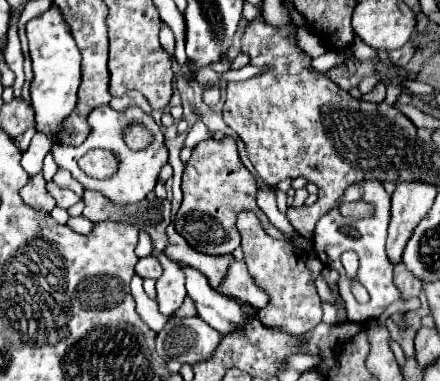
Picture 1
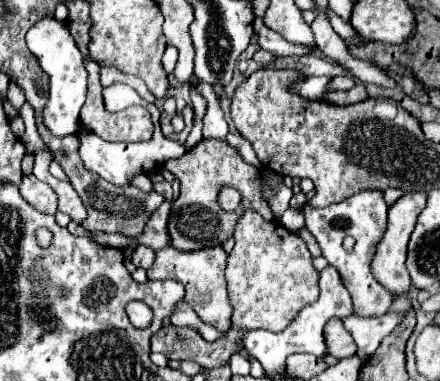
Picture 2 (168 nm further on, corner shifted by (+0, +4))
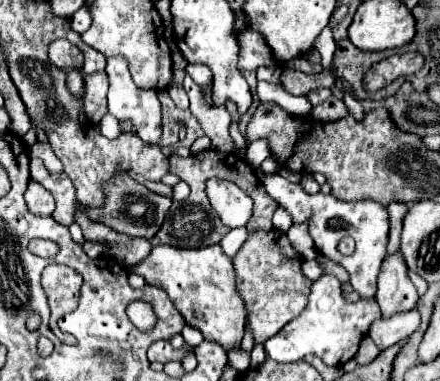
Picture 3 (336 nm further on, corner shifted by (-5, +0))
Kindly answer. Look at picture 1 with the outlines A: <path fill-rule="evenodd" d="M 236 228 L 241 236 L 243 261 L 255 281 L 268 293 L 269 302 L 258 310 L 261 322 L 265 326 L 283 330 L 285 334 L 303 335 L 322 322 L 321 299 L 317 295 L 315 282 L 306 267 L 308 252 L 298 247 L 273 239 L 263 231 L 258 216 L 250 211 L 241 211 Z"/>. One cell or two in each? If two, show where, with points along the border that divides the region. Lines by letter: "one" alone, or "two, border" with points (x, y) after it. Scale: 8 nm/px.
A: one

